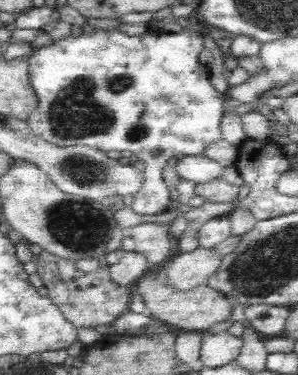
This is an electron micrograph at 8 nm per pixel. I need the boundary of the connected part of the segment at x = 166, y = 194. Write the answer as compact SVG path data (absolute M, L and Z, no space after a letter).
M95 29L90 34L80 34L77 36L71 35L64 39L55 41L52 45L35 47L33 54L31 54L31 60L29 60L29 78L31 79L31 86L33 87L34 94L38 98L38 108L31 112L29 118L27 118L27 125L31 129L31 133L35 137L39 137L42 140L47 141L55 146L61 148L71 146L85 146L89 148L95 148L101 152L109 151L129 151L133 152L133 155L137 156L141 162L145 163L145 171L143 173L143 185L134 194L132 202L132 209L137 214L159 214L164 212L167 208L173 204L173 194L167 189L163 179L163 171L165 166L168 166L171 158L183 158L191 156L203 155L205 150L208 150L215 142L222 140L222 116L223 102L225 100L224 95L220 95L219 92L211 85L210 81L210 69L203 66L199 61L199 54L203 50L203 37L199 32L191 31L188 29L182 29L177 33L166 33L163 31L147 31L139 36L127 36L119 29L105 31L103 29Z

